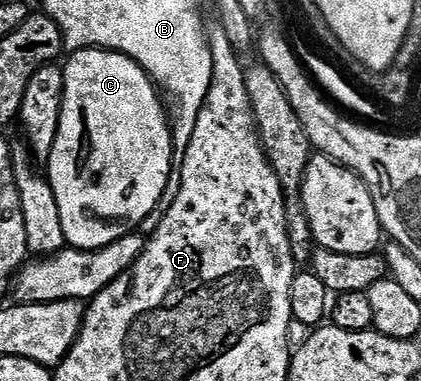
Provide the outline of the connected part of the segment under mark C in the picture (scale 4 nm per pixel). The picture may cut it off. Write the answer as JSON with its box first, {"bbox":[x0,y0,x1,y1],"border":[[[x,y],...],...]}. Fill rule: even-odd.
{"bbox":[47,47,175,251],"border":[[[86,47],[68,57],[70,59],[66,58],[63,63],[65,92],[59,133],[51,149],[47,178],[55,193],[55,201],[61,203],[59,218],[63,220],[66,244],[78,251],[98,251],[100,247],[136,232],[141,222],[159,205],[175,171],[173,128],[171,119],[165,116],[162,96],[154,80],[134,59],[117,51],[103,51],[100,47]],[[73,190],[89,191],[89,203],[81,203],[80,197],[73,195]]]}

